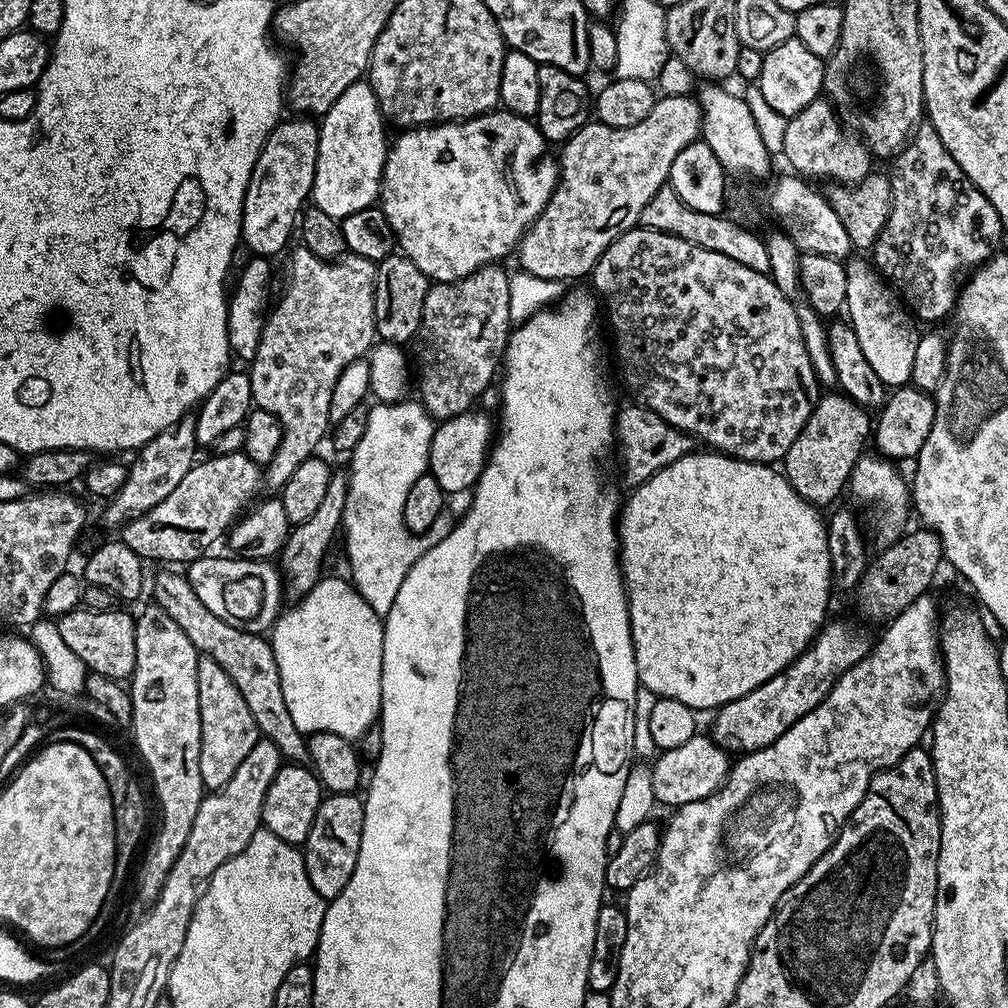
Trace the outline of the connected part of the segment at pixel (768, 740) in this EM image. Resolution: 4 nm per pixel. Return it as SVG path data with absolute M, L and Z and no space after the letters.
M829 619L820 629L820 635L813 640L799 658L788 668L783 668L774 678L762 682L750 694L734 698L734 702L715 709L712 720L712 740L720 748L735 754L757 752L770 746L794 722L798 722L810 710L814 710L828 696L828 691L846 671L854 667L870 651L870 640L860 628L844 620Z

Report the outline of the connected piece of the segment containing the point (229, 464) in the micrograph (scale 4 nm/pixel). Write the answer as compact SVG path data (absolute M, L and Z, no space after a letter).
M242 450L212 456L193 464L169 497L121 527L119 539L142 560L192 563L205 555L219 538L221 541L237 516L247 507L251 501L250 494L261 485L261 467Z

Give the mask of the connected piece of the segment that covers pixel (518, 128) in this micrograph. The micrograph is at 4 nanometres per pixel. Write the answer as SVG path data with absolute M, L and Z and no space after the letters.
M493 110L483 112L481 116L471 116L469 120L458 120L451 124L433 124L426 128L409 128L399 133L397 140L391 141L388 157L384 159L384 173L380 179L380 199L378 206L386 214L396 236L399 251L428 276L429 281L437 284L454 282L466 278L474 270L487 264L503 261L503 256L508 256L517 251L524 231L533 224L546 206L548 199L556 188L558 179L558 160L555 155L548 153L549 141L544 139L540 129L527 116L515 116L507 110Z

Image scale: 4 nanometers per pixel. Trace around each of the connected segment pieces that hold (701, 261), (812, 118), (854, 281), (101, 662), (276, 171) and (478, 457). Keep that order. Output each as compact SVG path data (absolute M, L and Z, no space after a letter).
M637 226L624 232L602 253L592 267L591 280L596 287L595 295L602 301L603 311L604 308L608 311L608 320L612 323L612 336L616 339L616 356L620 359L620 372L624 375L625 386L632 391L631 399L635 403L654 410L654 414L666 418L670 426L682 430L699 443L701 440L704 443L701 445L725 456L733 456L735 460L771 465L783 461L786 450L794 446L794 438L802 434L802 426L806 426L806 418L810 418L814 410L822 392L822 385L816 379L816 371L810 362L806 342L802 338L802 326L798 322L796 304L788 300L786 294L782 294L782 290L778 290L769 273L750 270L750 266L742 266L742 262L734 262L734 258L726 258L726 254L694 246L694 242L686 242L686 238Z
M818 98L810 102L810 106L802 109L797 116L789 119L783 159L788 159L788 164L792 167L789 169L801 177L821 176L824 182L857 184L873 171L874 157L869 152L867 144L857 142L851 135L848 135L849 137L844 135L848 134L842 127L835 108L827 99Z
M849 259L844 264L846 313L848 312L847 319L850 321L852 329L858 334L862 354L866 354L866 362L870 362L874 374L878 374L878 378L882 378L885 386L907 385L912 379L914 370L914 350L918 339L918 331L916 332L915 328L917 325L888 281L867 259L865 259L866 261L851 260Z
M83 606L72 609L55 621L62 642L82 658L85 669L111 680L127 681L135 670L135 628L133 613L117 610L95 612Z
M281 119L266 138L244 195L240 223L242 244L249 248L249 253L265 258L273 258L289 247L288 239L291 236L293 239L298 217L312 194L320 130L315 119L292 119L296 120Z
M469 410L452 419L443 420L433 429L428 472L437 479L445 495L452 496L464 490L469 491L475 485L487 460L494 438L494 424L476 411Z

